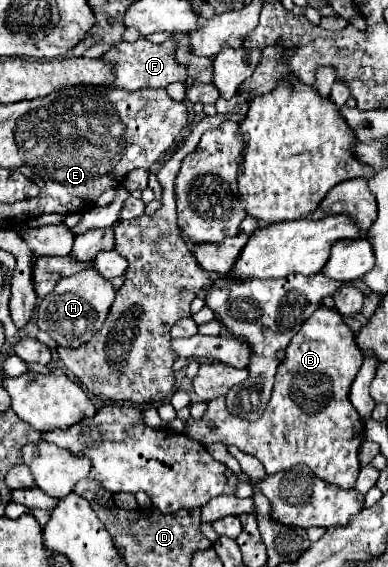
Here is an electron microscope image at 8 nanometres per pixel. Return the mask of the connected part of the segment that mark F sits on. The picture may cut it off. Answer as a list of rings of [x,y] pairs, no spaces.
[[[139,38],[133,44],[119,42],[111,46],[111,50],[103,58],[115,64],[113,68],[115,86],[133,92],[139,88],[165,88],[173,82],[187,82],[187,66],[177,60],[175,50],[177,50],[177,42],[173,38],[165,40],[163,44],[153,44],[145,38]]]

